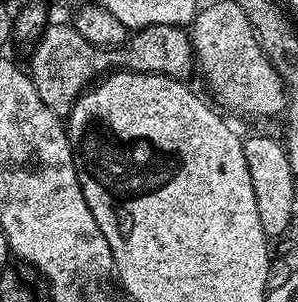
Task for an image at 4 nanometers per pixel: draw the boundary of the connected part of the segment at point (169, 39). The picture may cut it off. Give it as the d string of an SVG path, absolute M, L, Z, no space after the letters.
M69 22L53 23L43 30L42 36L33 44L34 56L30 59L28 74L36 85L36 93L40 93L40 101L44 101L44 105L48 105L48 109L60 117L69 116L82 92L99 77L115 69L182 79L196 67L194 47L190 43L189 34L181 27L143 27L135 30L121 47L107 49L90 44Z

